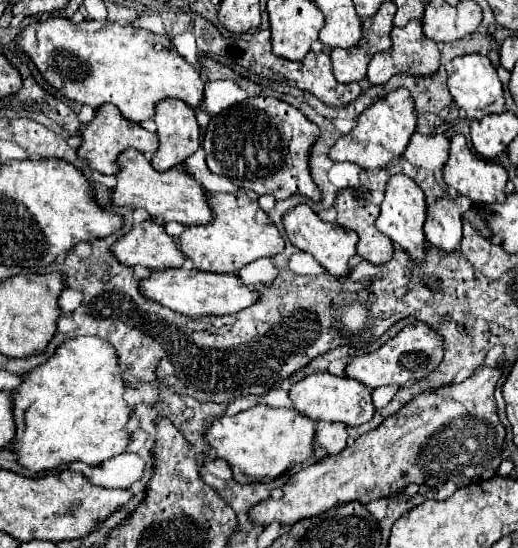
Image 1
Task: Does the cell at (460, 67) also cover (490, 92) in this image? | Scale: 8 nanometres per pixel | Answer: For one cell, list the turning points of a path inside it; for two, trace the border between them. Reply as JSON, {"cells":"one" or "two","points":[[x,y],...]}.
{"cells":"one","points":[[474,83]]}

